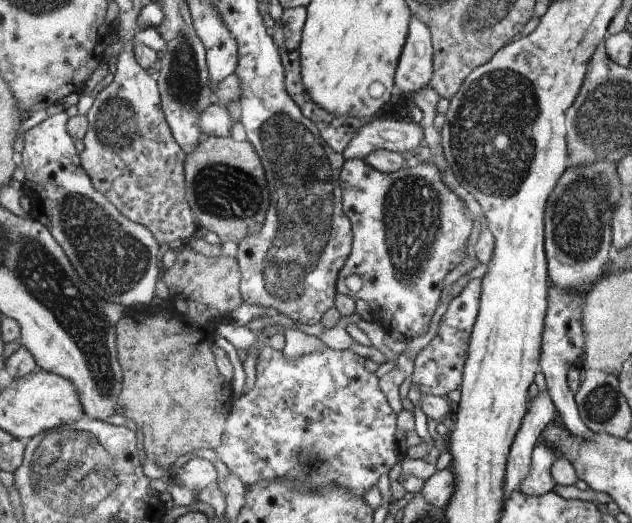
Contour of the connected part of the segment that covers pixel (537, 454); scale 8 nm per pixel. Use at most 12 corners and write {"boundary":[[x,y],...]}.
{"boundary":[[540,442],[521,491],[540,496],[556,488],[556,454]]}

